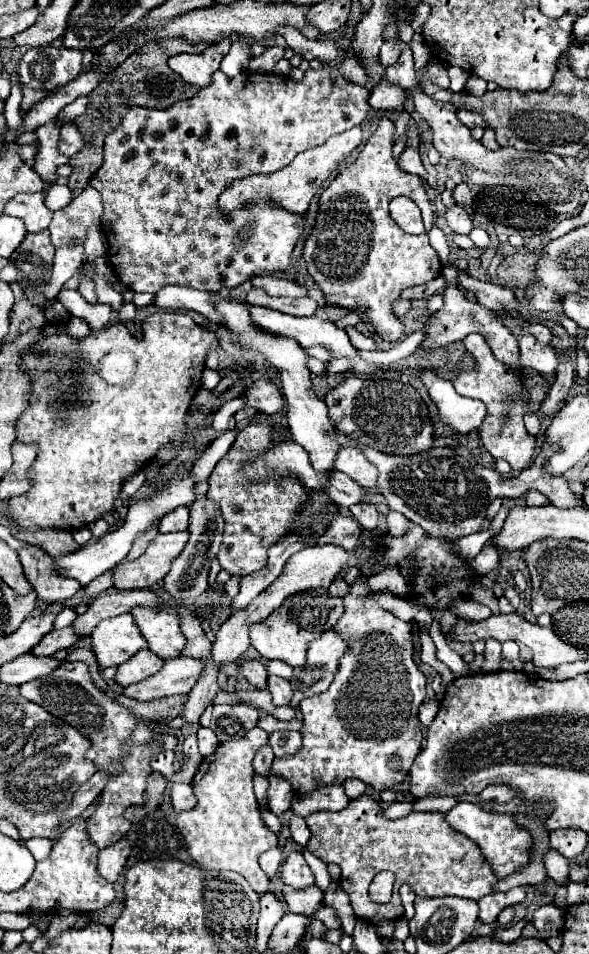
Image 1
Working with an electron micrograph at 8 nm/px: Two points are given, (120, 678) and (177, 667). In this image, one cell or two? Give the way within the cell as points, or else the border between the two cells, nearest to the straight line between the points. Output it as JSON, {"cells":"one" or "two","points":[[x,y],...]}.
{"cells":"two","points":[[125,688],[156,674],[163,667],[164,661]]}

